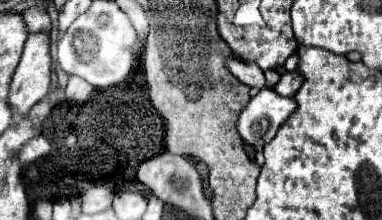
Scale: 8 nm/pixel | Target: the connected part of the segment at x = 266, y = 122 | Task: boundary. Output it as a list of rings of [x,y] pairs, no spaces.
[[[264,87],[240,111],[236,129],[248,145],[264,147],[276,135],[278,127],[294,113],[294,109],[296,101],[292,97],[282,97]]]

